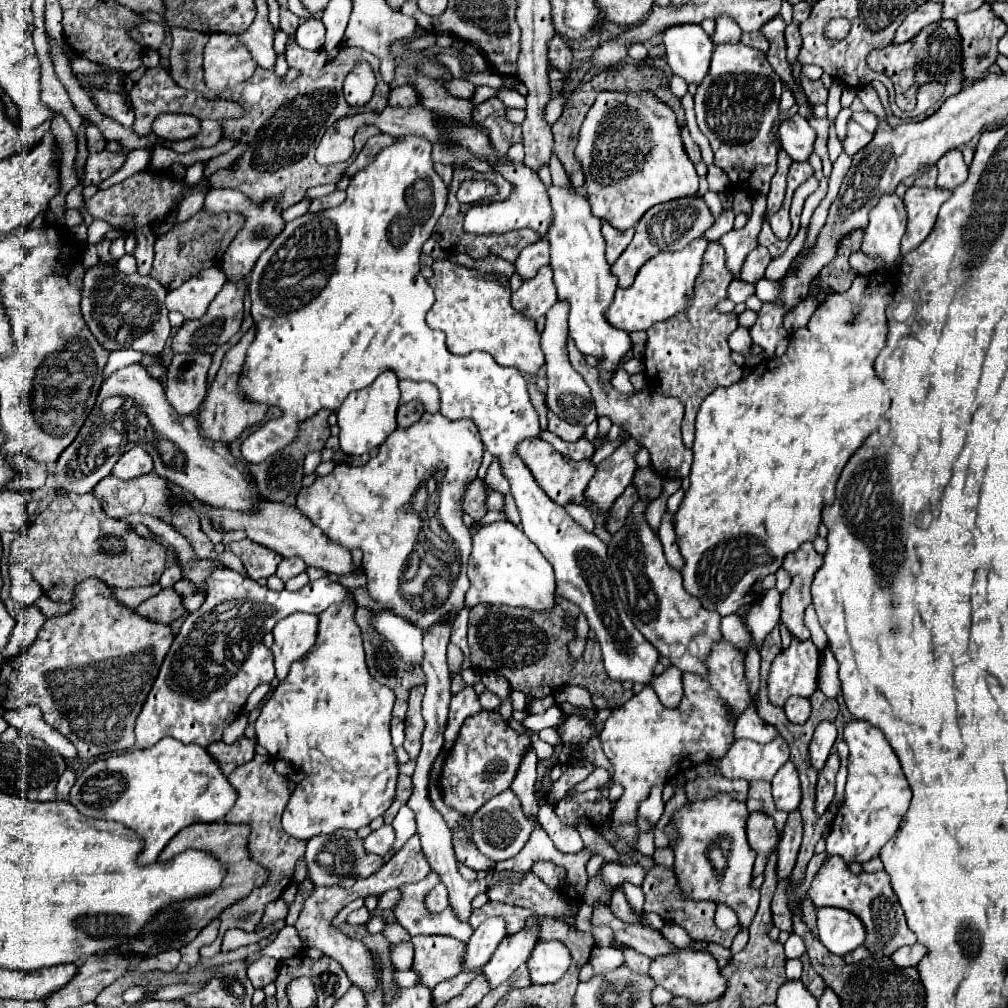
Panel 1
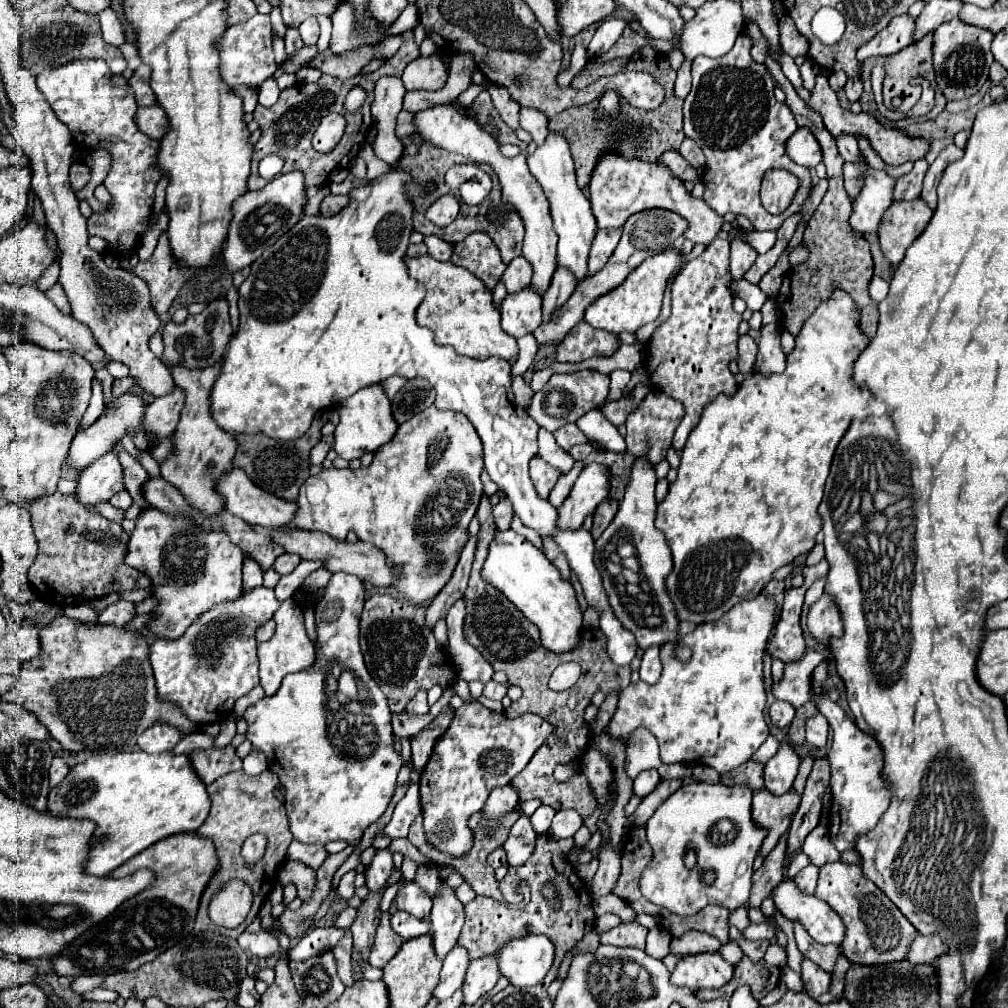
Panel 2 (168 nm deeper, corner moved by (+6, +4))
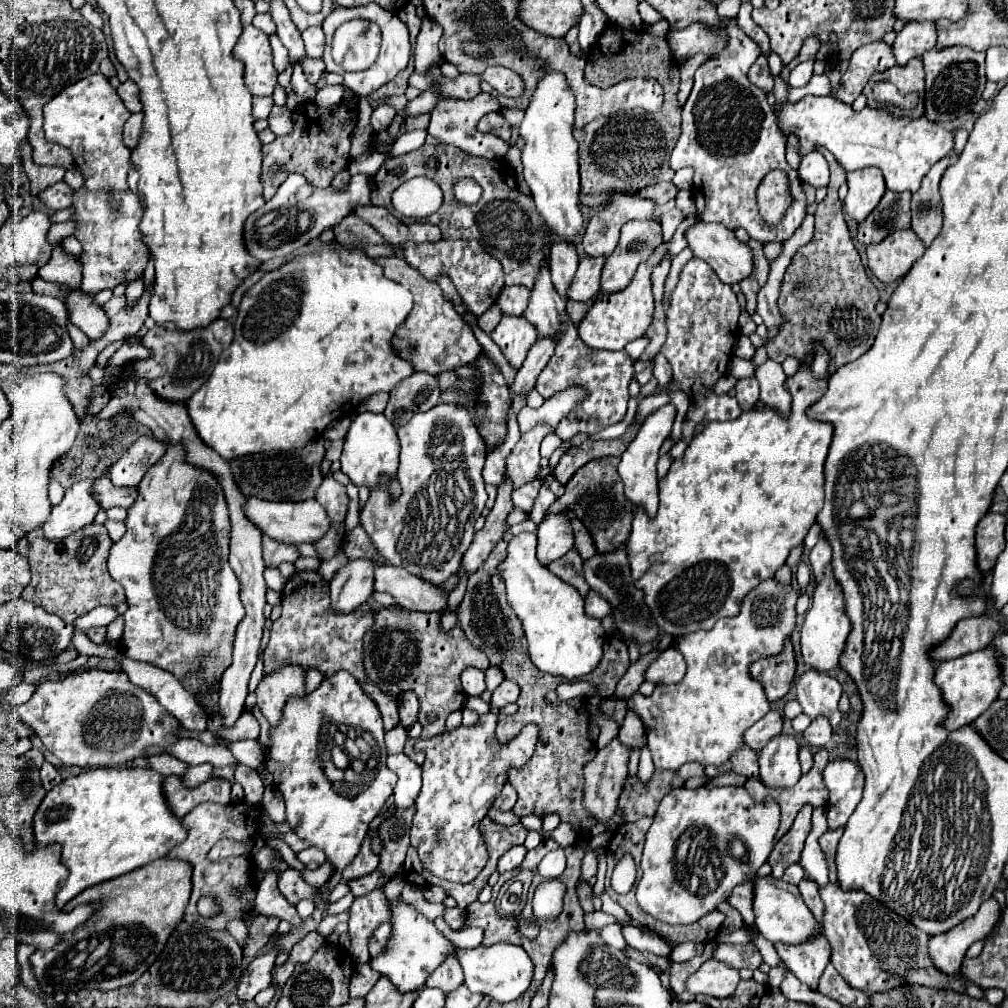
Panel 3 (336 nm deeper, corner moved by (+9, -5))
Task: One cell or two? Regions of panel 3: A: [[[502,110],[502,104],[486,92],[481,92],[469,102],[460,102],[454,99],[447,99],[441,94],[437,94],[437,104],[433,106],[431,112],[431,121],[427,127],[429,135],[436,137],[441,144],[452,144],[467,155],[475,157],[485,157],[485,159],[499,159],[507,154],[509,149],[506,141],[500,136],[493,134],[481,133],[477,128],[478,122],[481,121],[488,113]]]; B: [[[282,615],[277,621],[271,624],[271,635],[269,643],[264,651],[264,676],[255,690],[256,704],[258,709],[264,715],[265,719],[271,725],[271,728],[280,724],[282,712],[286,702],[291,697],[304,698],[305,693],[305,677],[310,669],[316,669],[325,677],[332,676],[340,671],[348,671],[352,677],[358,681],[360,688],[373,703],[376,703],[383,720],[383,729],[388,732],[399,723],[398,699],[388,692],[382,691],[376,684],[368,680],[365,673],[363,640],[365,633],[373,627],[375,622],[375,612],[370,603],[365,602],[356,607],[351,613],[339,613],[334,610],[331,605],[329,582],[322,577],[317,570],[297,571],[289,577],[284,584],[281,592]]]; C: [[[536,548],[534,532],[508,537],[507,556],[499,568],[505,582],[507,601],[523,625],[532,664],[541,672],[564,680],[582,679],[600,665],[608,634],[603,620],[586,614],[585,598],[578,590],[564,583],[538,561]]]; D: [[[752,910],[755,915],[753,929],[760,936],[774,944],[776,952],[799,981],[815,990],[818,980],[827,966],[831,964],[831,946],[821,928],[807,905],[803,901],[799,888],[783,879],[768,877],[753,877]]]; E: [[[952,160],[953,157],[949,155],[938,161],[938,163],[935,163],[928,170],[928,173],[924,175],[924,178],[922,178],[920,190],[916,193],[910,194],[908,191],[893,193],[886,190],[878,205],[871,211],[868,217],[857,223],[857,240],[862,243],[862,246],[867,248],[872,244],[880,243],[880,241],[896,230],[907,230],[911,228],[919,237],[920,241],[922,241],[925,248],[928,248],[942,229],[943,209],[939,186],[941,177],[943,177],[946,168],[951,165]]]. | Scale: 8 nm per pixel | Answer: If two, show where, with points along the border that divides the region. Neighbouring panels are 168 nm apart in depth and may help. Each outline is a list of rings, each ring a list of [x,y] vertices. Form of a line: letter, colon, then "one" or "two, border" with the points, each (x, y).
A: one
B: two, border (306, 671), (297, 664), (285, 664), (274, 672), (264, 674)
C: one
D: two, border (821, 931), (795, 944), (780, 941), (774, 944)
E: two, border (911, 194), (910, 211), (911, 227)

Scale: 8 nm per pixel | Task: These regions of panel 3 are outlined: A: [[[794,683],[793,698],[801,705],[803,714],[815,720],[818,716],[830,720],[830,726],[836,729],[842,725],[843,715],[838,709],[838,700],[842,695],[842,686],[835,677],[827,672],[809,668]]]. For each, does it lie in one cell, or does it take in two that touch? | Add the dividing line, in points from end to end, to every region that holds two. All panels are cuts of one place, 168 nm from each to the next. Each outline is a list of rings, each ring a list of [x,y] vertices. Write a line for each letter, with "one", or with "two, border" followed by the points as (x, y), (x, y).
A: one

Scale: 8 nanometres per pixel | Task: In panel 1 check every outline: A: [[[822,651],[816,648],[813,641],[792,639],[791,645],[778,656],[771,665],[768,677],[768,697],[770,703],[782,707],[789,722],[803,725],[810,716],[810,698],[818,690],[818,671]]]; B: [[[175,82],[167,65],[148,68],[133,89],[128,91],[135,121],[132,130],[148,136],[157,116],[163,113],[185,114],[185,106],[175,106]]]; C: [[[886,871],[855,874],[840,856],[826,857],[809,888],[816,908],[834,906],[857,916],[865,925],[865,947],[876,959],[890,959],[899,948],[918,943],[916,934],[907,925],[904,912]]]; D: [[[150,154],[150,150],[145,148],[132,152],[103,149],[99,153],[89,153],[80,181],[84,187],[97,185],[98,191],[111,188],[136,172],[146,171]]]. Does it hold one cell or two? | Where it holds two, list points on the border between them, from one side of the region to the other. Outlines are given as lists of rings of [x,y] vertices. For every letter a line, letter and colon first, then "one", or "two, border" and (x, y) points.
A: two, border (809, 699), (800, 695), (792, 695), (782, 706)
B: one
C: one
D: two, border (127, 152), (122, 164), (97, 185)

